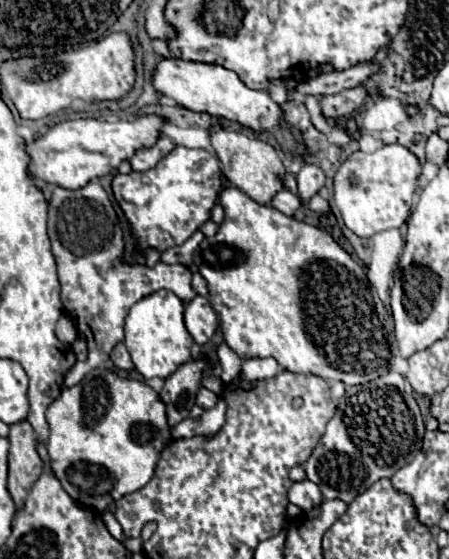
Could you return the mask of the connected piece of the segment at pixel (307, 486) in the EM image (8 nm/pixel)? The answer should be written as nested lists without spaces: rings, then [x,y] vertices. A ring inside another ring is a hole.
[[[304,479],[304,481],[292,483],[292,487],[288,489],[288,499],[290,503],[298,505],[302,511],[310,511],[314,507],[320,507],[320,503],[324,501],[324,495],[316,483]]]

